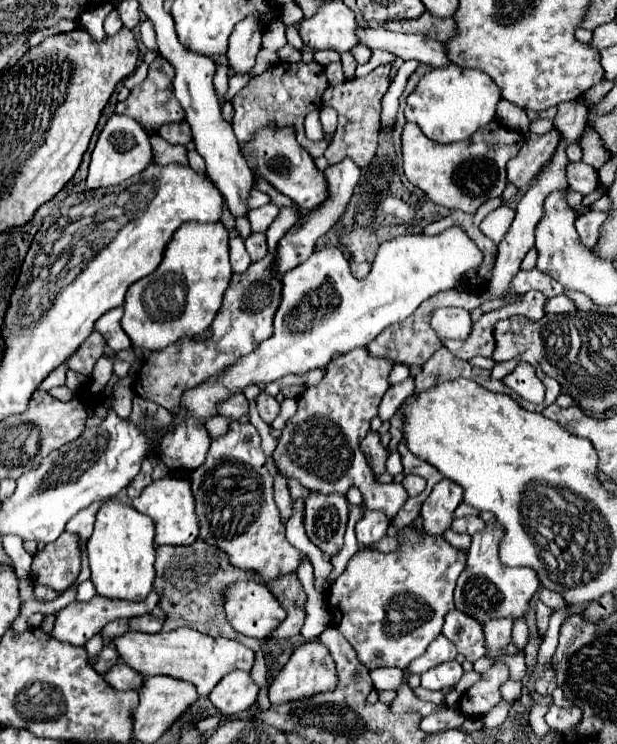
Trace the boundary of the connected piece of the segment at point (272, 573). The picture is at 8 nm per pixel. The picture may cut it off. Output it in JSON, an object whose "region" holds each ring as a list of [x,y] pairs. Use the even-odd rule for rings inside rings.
{"region":[[[232,423],[228,435],[212,439],[206,463],[192,473],[192,491],[202,525],[202,541],[224,549],[236,567],[258,571],[262,581],[270,581],[282,573],[296,571],[302,559],[302,553],[286,541],[284,525],[280,525],[280,511],[274,503],[272,483],[274,481],[266,469],[266,457],[260,447],[260,435],[252,423]]]}

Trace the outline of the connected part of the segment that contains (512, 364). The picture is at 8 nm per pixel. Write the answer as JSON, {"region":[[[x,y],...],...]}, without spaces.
{"region":[[[515,358],[503,363],[496,363],[494,368],[491,370],[491,377],[501,380],[506,375],[514,371],[519,361],[520,359]]]}

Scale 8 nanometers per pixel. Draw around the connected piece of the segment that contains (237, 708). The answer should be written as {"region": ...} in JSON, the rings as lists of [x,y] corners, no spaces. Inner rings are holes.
{"region":[[[232,671],[212,689],[208,699],[218,709],[218,713],[222,713],[224,717],[232,717],[246,711],[256,701],[258,689],[260,687],[250,679],[248,673]]]}

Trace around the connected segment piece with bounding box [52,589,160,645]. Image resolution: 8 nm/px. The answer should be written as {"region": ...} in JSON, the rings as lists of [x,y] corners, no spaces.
{"region":[[[156,589],[150,591],[150,595],[142,601],[124,601],[124,599],[106,599],[102,595],[92,597],[90,601],[74,601],[70,605],[66,605],[62,611],[56,613],[56,623],[54,623],[54,639],[60,641],[68,641],[72,645],[84,645],[90,637],[94,637],[96,633],[100,633],[100,629],[116,619],[128,619],[128,617],[138,617],[138,615],[148,615],[154,611],[154,607],[158,605],[160,595]]]}

